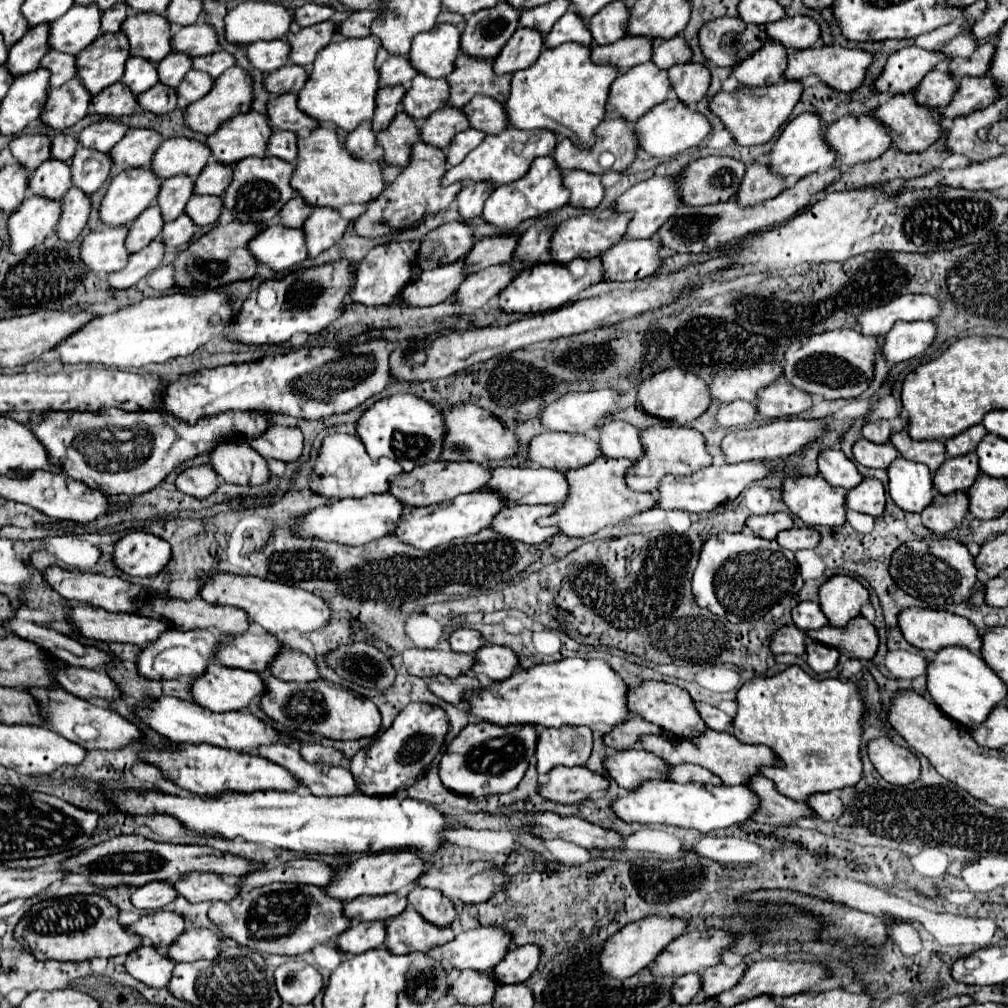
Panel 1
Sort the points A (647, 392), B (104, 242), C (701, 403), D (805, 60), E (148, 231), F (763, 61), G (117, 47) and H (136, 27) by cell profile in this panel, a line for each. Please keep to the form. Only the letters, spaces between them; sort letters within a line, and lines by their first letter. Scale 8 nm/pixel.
A C
B
D
E
F
G
H

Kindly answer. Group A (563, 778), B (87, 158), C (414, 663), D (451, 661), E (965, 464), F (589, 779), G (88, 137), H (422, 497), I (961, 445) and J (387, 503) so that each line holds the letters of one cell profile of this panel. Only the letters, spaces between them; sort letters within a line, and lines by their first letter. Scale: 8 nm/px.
A F
B
C D
E
G
H
I
J

